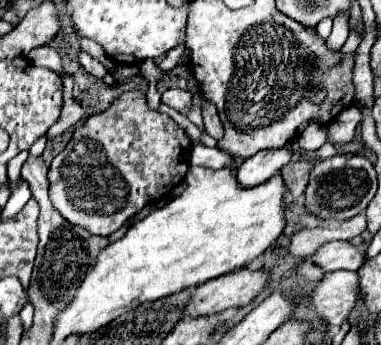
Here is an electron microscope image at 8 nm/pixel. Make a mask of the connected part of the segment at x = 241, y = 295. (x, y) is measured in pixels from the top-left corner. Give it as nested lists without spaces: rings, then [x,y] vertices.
[[[248,267],[216,277],[214,281],[202,283],[192,295],[184,315],[210,315],[230,307],[244,307],[268,285],[270,273],[266,269],[252,271]]]

